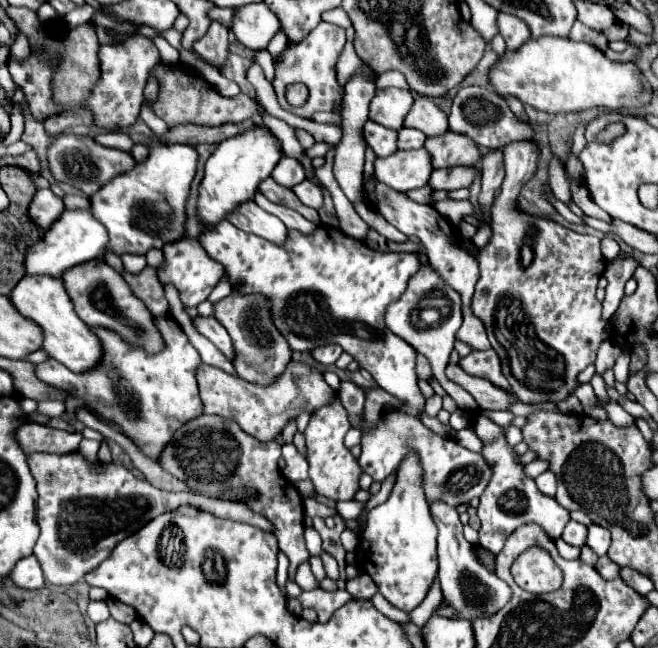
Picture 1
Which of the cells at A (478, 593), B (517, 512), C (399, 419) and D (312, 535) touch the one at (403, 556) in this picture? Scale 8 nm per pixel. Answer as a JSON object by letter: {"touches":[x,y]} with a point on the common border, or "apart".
{"A":{"touches":[436,537]},"B":"apart","C":{"touches":[422,467]},"D":"apart"}

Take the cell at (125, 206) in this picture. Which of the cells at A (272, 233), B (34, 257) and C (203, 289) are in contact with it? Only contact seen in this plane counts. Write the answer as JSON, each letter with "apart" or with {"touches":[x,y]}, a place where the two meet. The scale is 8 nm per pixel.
{"A":"apart","B":{"touches":[104,229]},"C":{"touches":[170,241]}}

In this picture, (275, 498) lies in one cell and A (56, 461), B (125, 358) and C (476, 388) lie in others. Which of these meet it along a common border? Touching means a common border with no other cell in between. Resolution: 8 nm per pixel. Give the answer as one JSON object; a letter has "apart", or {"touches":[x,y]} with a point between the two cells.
{"A":{"touches":[258,513]},"B":{"touches":[174,432]},"C":"apart"}

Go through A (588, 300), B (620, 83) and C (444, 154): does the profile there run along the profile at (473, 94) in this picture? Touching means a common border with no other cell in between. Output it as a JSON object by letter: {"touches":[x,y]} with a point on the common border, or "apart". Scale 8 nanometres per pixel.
{"A":{"touches":[514,140]},"B":{"touches":[498,93]},"C":{"touches":[465,134]}}

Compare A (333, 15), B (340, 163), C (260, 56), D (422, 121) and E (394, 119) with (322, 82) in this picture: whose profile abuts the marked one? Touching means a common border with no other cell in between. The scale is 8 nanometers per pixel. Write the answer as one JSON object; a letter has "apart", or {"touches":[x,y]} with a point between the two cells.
{"A":{"touches":[333,23]},"B":{"touches":[343,97]},"C":{"touches":[275,70]},"D":"apart","E":"apart"}

